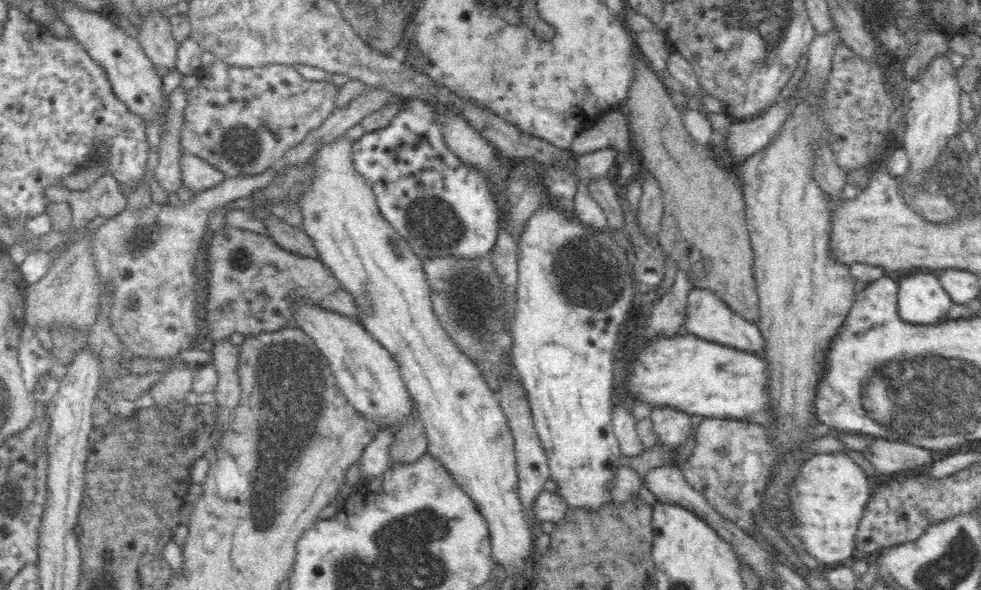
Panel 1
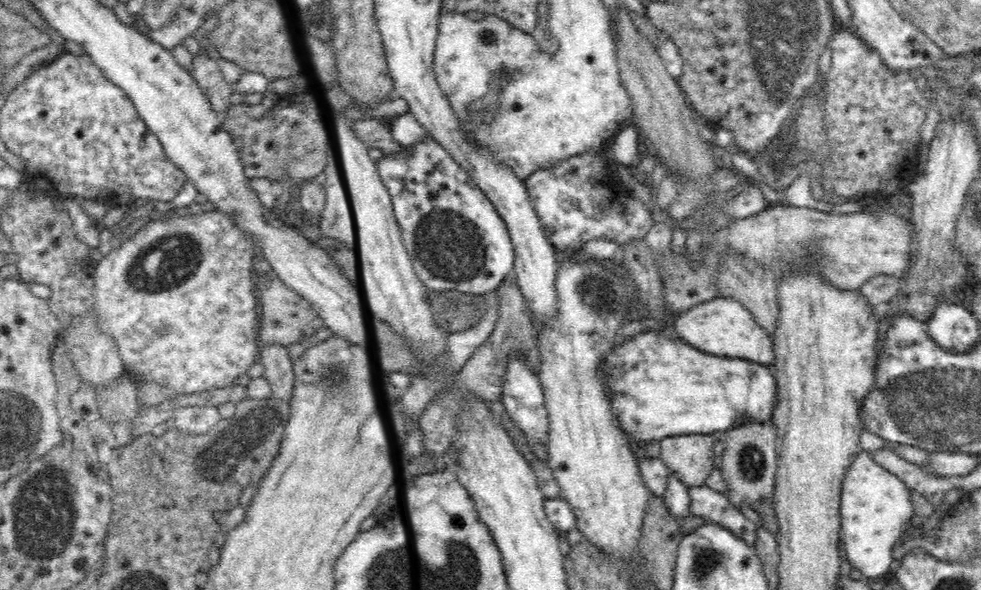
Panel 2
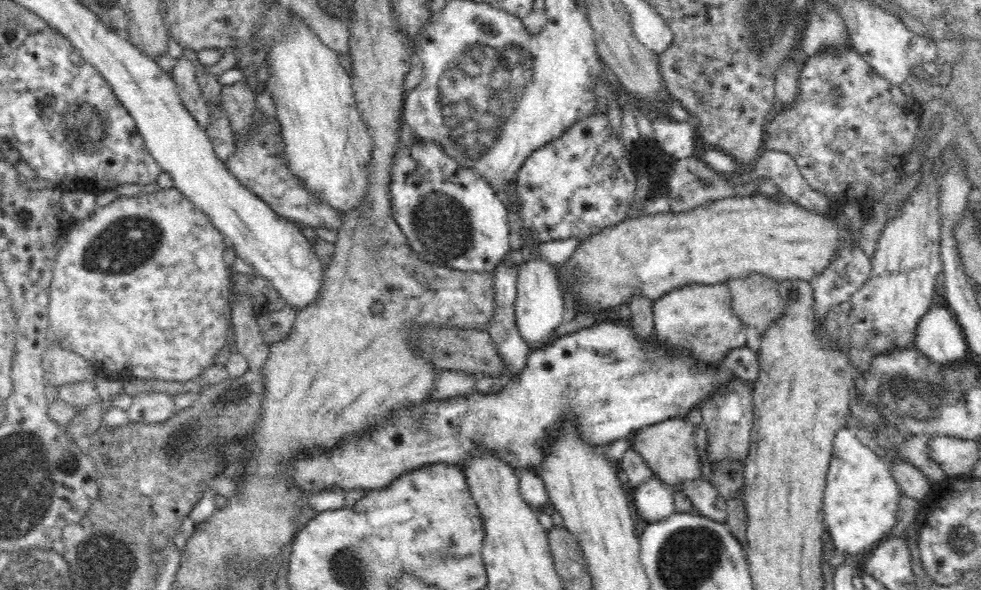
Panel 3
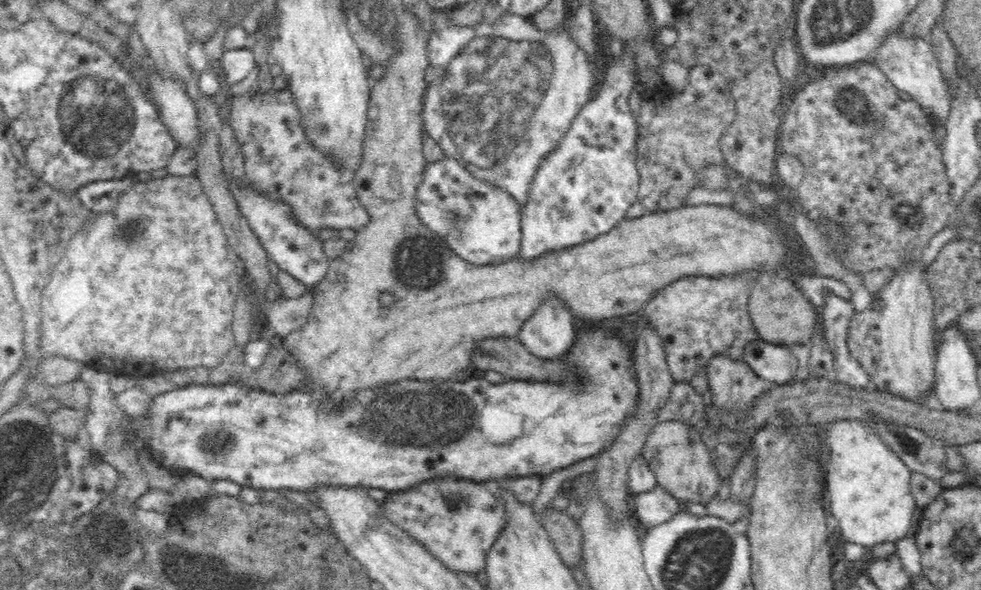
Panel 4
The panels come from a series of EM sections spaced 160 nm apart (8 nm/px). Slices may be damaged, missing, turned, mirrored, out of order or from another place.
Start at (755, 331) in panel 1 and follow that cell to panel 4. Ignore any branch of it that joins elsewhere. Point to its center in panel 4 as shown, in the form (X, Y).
(699, 317)

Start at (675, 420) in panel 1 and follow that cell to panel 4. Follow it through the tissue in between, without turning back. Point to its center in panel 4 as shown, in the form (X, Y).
(675, 450)

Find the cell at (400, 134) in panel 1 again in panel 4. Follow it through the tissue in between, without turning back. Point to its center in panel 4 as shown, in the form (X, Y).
(482, 224)

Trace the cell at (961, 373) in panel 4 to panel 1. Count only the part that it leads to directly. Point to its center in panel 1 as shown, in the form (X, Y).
(921, 299)

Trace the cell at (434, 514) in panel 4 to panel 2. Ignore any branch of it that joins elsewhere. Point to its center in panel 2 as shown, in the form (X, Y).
(427, 565)

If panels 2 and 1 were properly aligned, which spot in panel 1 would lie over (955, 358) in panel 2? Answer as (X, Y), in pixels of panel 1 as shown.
(931, 349)

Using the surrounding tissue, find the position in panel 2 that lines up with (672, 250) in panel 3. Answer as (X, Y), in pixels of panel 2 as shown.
(687, 266)

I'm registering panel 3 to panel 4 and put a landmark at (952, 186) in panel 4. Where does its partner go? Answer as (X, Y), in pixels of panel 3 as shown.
(943, 184)

